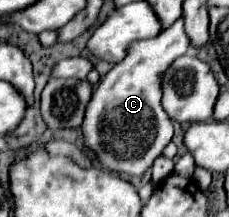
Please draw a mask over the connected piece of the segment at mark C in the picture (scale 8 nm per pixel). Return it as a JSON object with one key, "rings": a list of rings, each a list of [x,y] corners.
{"rings":[[[178,19],[158,37],[132,43],[128,55],[100,79],[100,85],[86,107],[82,135],[84,145],[96,153],[104,169],[142,177],[172,141],[174,125],[162,109],[162,77],[180,55],[188,53],[188,49],[190,41],[184,33],[184,23]]]}

